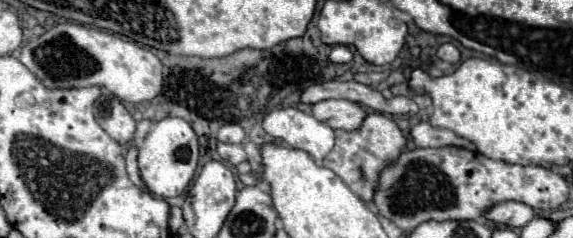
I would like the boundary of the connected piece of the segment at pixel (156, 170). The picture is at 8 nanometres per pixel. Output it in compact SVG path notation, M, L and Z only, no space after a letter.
M168 117L158 121L146 135L142 147L138 149L138 167L140 167L140 177L152 195L162 199L178 197L180 193L184 193L198 167L196 133L184 119L178 117Z

